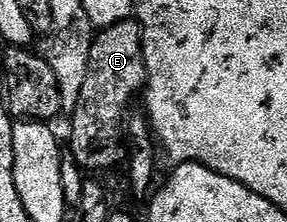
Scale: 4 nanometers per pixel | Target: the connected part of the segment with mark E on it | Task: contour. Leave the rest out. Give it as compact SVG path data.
M126 20L114 26L104 27L94 37L91 44L91 60L89 61L89 79L86 80L81 93L79 105L72 111L73 131L69 134L69 146L71 157L82 168L82 171L109 170L126 161L127 146L121 143L121 129L126 129L125 113L129 105L137 98L137 93L146 89L149 80L149 72L145 63L145 33L141 31L141 25L135 20Z

